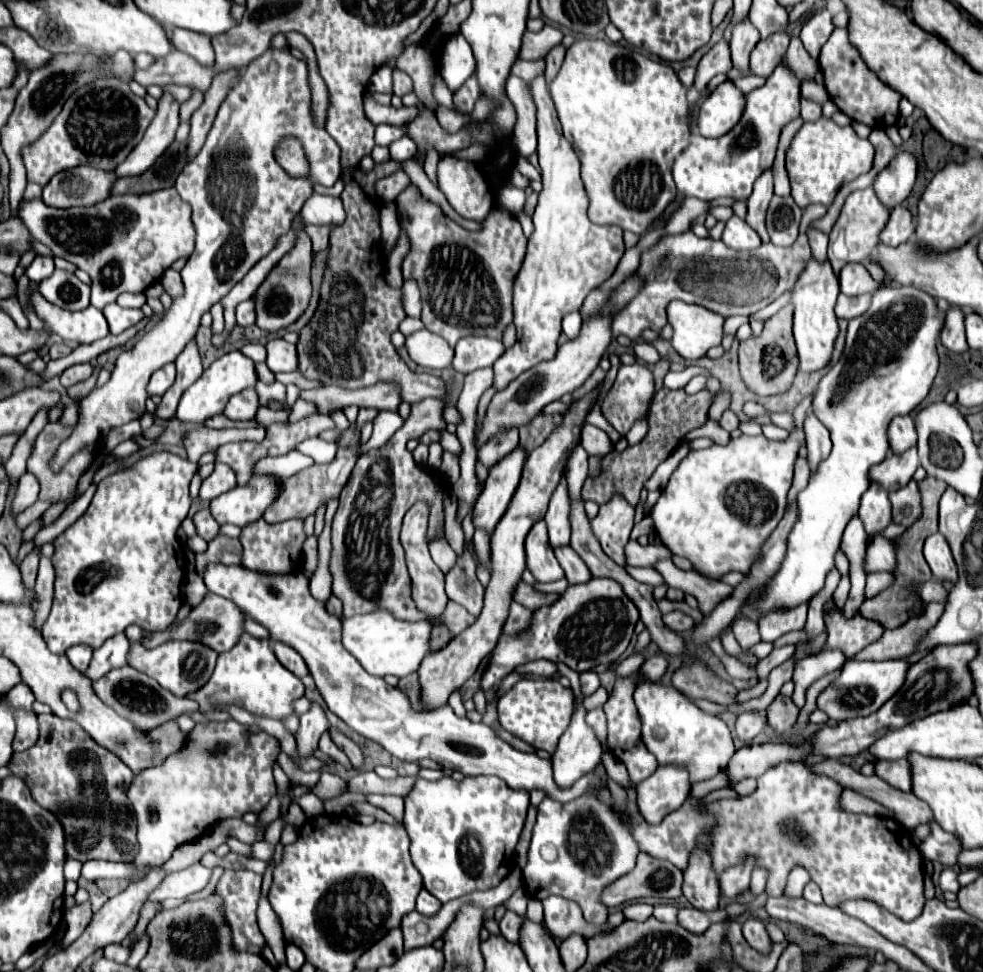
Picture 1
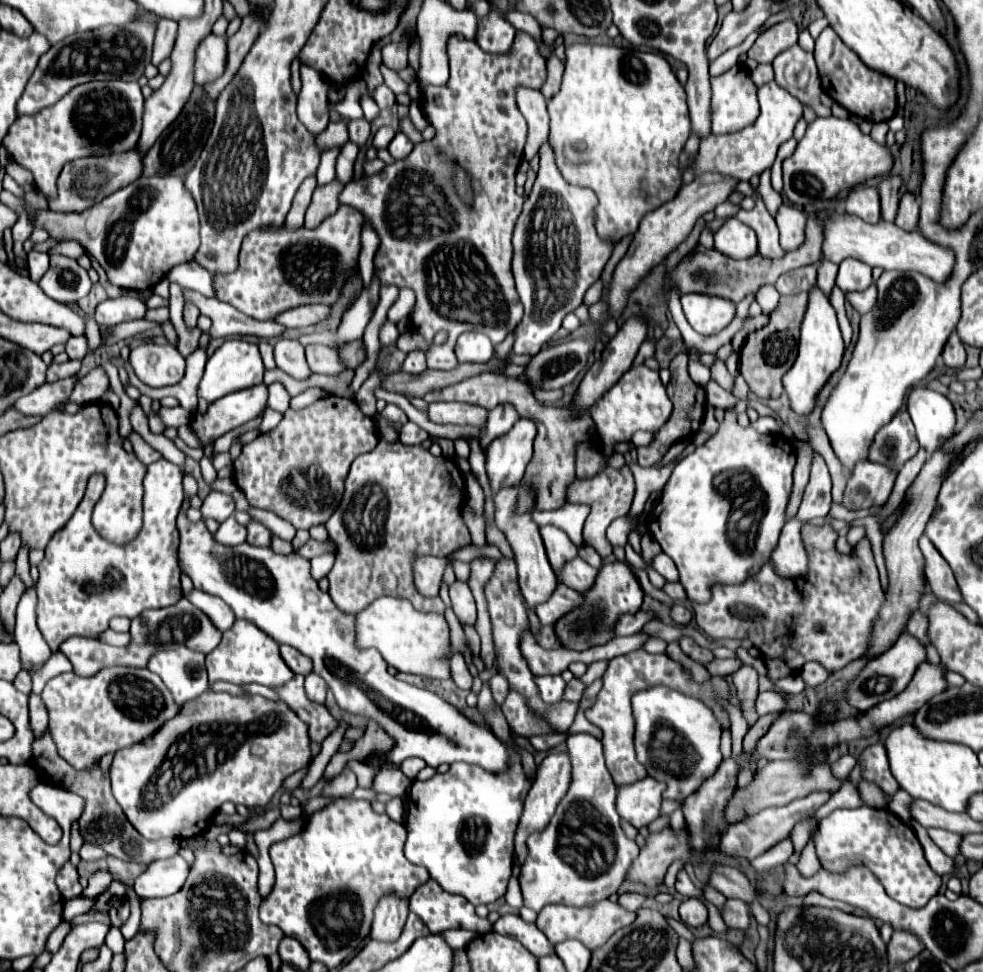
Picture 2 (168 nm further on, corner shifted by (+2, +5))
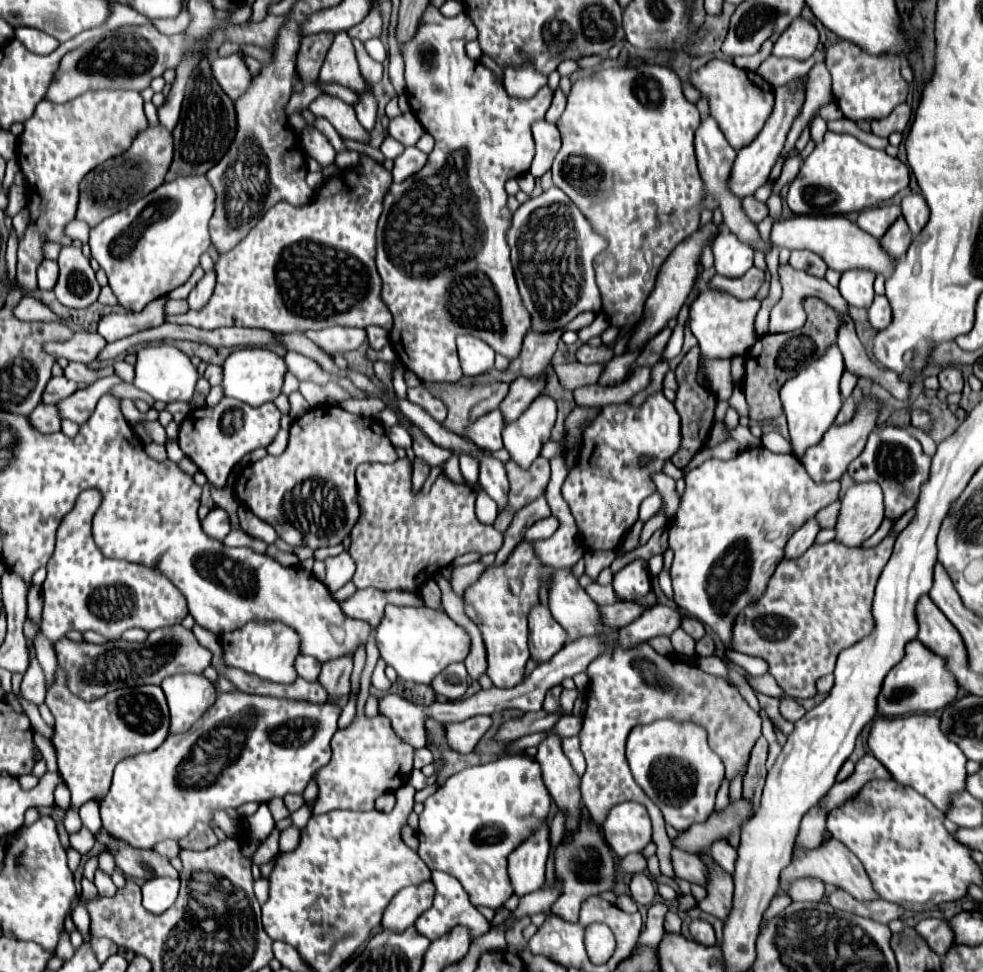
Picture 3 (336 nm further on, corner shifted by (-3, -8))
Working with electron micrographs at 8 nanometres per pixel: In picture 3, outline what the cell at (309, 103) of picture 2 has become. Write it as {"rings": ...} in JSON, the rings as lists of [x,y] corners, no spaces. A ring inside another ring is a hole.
{"rings":[[[318,130],[304,132],[302,134],[302,146],[310,154],[310,158],[314,158],[322,166],[322,170],[334,162],[336,152],[322,132],[318,132]]]}

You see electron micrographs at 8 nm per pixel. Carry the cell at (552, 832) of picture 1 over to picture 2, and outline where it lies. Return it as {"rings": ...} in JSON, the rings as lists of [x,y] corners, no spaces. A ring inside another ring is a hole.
{"rings":[[[575,733],[567,739],[567,749],[573,755],[573,785],[557,805],[549,825],[529,837],[529,853],[519,875],[525,907],[537,913],[549,903],[591,907],[609,899],[617,893],[633,857],[639,853],[637,843],[621,829],[615,809],[617,785],[607,771],[601,741],[589,733]]]}

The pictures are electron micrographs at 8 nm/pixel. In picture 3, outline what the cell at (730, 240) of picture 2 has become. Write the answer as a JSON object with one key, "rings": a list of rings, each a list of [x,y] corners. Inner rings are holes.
{"rings":[[[722,232],[714,244],[712,244],[712,254],[714,254],[714,268],[716,274],[722,274],[726,278],[740,278],[746,274],[746,270],[754,262],[754,252],[750,246],[734,238],[730,232]]]}

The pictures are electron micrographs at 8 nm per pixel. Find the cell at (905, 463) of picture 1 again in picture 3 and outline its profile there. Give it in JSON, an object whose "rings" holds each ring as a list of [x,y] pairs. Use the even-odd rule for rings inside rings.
{"rings":[[[876,482],[854,484],[842,498],[834,542],[862,546],[884,520],[882,488]]]}

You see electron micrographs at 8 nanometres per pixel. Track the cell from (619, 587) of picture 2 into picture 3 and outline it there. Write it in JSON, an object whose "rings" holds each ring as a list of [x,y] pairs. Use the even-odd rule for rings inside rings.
{"rings":[[[634,560],[628,566],[624,566],[612,582],[616,594],[620,600],[634,600],[642,606],[652,608],[656,602],[656,596],[652,592],[650,574],[648,574],[648,562],[646,560]]]}

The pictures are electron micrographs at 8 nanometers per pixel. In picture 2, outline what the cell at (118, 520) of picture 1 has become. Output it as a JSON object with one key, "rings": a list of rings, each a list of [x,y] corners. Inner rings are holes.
{"rings":[[[159,459],[151,465],[147,465],[147,473],[143,479],[143,489],[145,489],[145,493],[143,493],[143,525],[141,525],[135,539],[131,539],[125,545],[115,545],[115,543],[103,539],[91,523],[91,509],[95,507],[95,503],[103,495],[105,477],[101,473],[97,473],[89,479],[83,501],[79,503],[77,511],[67,521],[67,525],[51,537],[51,541],[45,547],[45,557],[39,563],[37,625],[39,625],[47,645],[51,647],[51,651],[57,651],[59,645],[73,635],[99,639],[99,635],[109,629],[109,621],[113,617],[121,615],[121,617],[133,619],[145,609],[171,607],[183,597],[181,583],[179,583],[181,571],[179,571],[179,563],[177,563],[179,531],[175,527],[175,519],[179,515],[181,501],[183,501],[181,481],[183,481],[181,469],[167,459]]]}

